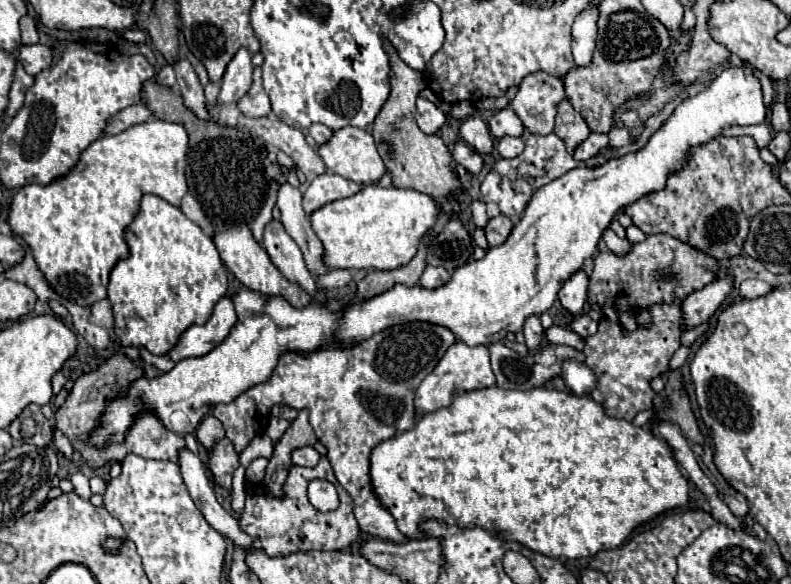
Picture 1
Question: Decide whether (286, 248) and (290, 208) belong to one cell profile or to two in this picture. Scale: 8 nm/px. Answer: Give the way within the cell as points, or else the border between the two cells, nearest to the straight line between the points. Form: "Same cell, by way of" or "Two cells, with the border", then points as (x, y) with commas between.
Two cells, with the border (281, 221), (287, 234), (295, 240), (297, 246), (301, 249), (307, 268), (314, 276)

